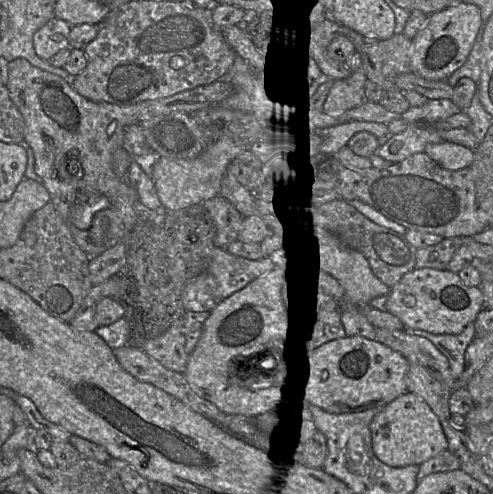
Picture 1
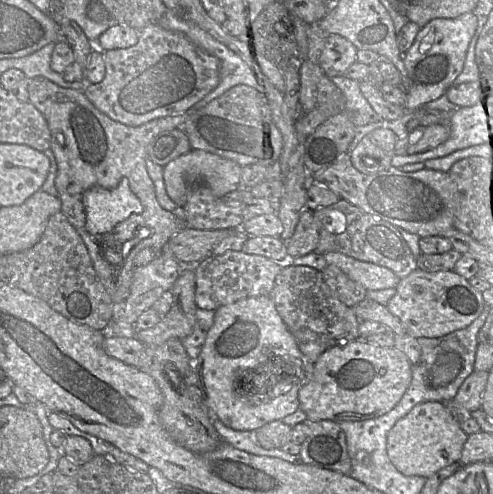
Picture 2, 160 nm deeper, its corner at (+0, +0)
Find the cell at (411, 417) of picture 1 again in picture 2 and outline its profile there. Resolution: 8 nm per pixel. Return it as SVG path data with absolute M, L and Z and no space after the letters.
M427 401L423 403L419 403L416 406L414 406L411 411L399 419L395 425L392 427L392 429L389 431L387 435L387 455L390 460L390 462L395 466L395 468L402 473L405 476L421 476L424 478L429 478L432 475L434 475L439 470L453 464L456 462L459 462L463 447L467 441L468 435L461 429L460 427L460 418L455 413L454 409L447 403L443 402L436 402L436 401Z

